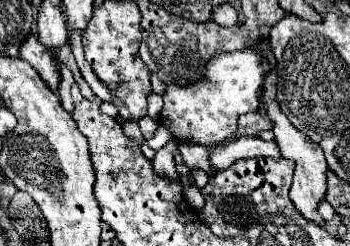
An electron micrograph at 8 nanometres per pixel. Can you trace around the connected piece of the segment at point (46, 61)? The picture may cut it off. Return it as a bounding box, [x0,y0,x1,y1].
[20,35,60,91]

